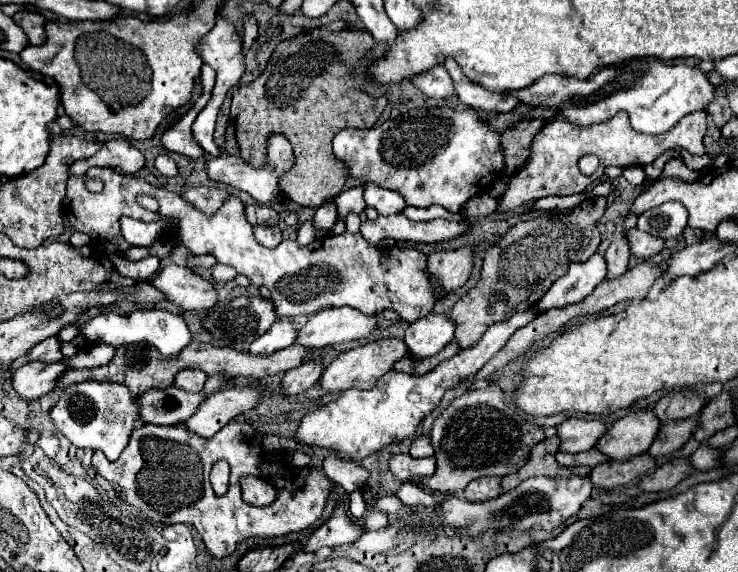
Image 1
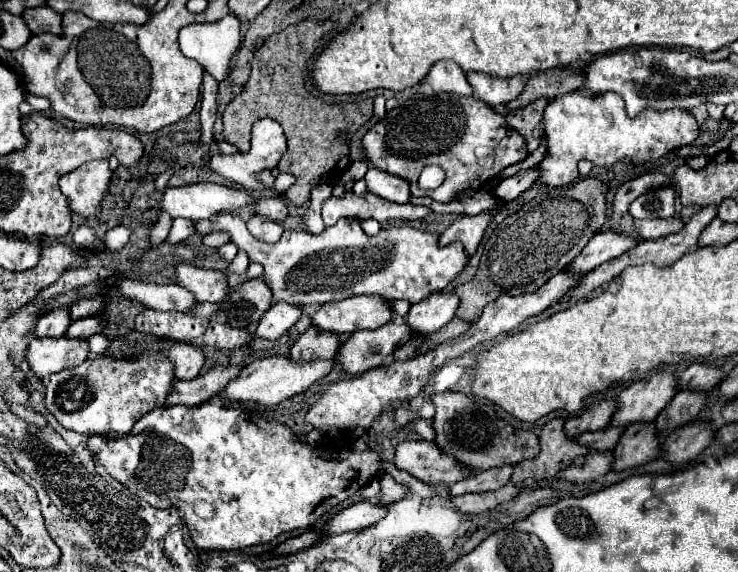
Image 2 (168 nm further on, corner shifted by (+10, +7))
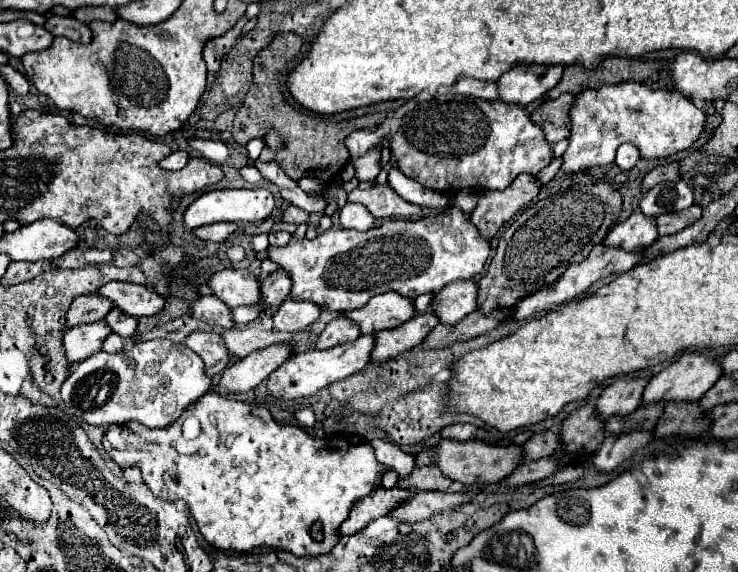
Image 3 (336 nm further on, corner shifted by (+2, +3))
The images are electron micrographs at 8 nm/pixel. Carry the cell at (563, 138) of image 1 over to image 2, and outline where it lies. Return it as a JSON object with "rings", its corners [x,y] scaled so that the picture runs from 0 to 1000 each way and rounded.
{"rings":[[[778,159],[762,166],[740,184],[734,219],[743,264],[740,274],[724,295],[729,295],[732,302],[726,320],[734,320],[740,327],[764,327],[778,320],[786,309],[786,278],[797,278],[813,292],[827,292],[843,278],[875,285],[900,274],[916,257],[938,253],[946,240],[946,219],[938,198],[927,191],[905,191],[900,198],[875,191],[873,198],[867,198],[867,205],[854,208],[846,194],[846,177],[840,177],[835,163],[797,170],[789,159]]]}

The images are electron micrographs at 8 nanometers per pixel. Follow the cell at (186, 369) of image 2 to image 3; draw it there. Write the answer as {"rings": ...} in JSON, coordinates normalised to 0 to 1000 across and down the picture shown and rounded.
{"rings":[[[260,579],[252,589],[252,603],[276,628],[279,652],[285,659],[298,656],[309,642],[312,617],[309,617],[298,582],[293,582],[293,579]]]}

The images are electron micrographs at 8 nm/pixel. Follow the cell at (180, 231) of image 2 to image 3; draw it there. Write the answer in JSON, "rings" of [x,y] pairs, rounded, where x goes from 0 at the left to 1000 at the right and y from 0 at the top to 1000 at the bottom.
{"rings":[[[293,390],[293,393],[279,393],[279,397],[271,397],[271,400],[263,400],[263,411],[268,418],[295,425],[295,421],[306,421],[320,404],[322,404],[320,390]]]}

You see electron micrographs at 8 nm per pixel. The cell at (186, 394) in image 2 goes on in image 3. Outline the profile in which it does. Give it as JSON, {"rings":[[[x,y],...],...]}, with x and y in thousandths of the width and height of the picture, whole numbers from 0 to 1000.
{"rings":[[[374,600],[358,610],[339,617],[333,628],[304,645],[295,677],[304,677],[312,687],[333,687],[371,652],[393,621],[398,607],[393,600]]]}

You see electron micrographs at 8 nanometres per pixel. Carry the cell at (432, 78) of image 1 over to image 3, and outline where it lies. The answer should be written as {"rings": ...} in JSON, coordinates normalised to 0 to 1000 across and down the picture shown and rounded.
{"rings":[[[626,135],[618,142],[618,159],[626,166],[640,166],[640,170],[653,170],[661,177],[672,173],[672,142],[650,142],[650,138],[637,138]]]}

